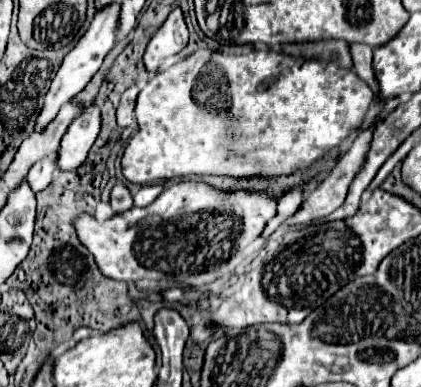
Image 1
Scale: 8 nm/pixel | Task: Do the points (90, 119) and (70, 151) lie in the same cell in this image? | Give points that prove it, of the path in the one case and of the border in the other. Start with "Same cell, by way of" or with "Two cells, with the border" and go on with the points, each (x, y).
Same cell, by way of (89, 133)

